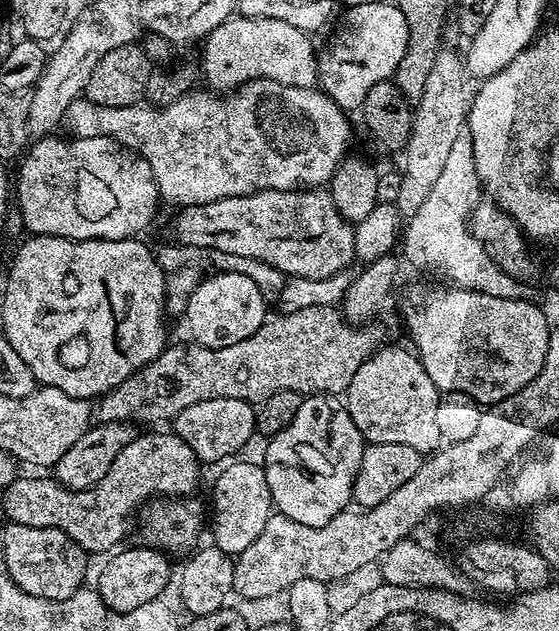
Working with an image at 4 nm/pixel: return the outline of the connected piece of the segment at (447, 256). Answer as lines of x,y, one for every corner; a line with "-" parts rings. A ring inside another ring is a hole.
463,133
459,139
453,142
452,151
445,159
444,169
441,170
440,177
437,178
436,185
432,188
432,193
420,206
416,215
412,216
405,224
404,234
400,239
400,251
414,267
420,267
428,271
440,271
455,287
463,287
465,291
479,291
488,297
504,297
505,299
523,298
522,283
507,273
496,261
485,243
480,242
471,230
471,215
474,207
483,198
484,184
478,178
476,165
474,164
474,154
472,153
472,137
469,133

